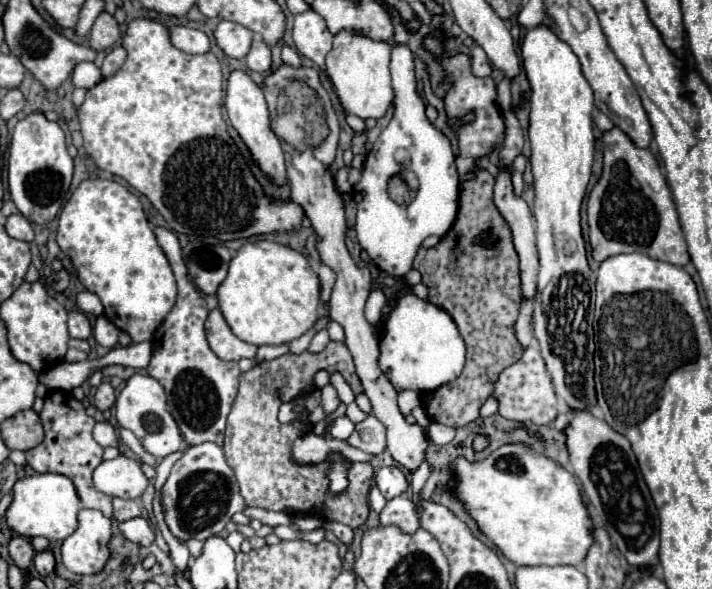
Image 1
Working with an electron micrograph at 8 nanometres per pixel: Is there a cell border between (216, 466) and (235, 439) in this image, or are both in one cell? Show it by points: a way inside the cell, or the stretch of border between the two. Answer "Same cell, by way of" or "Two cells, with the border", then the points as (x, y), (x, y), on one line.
Two cells, with the border (223, 447), (228, 466), (232, 468), (236, 475), (240, 492), (246, 501), (247, 507)

